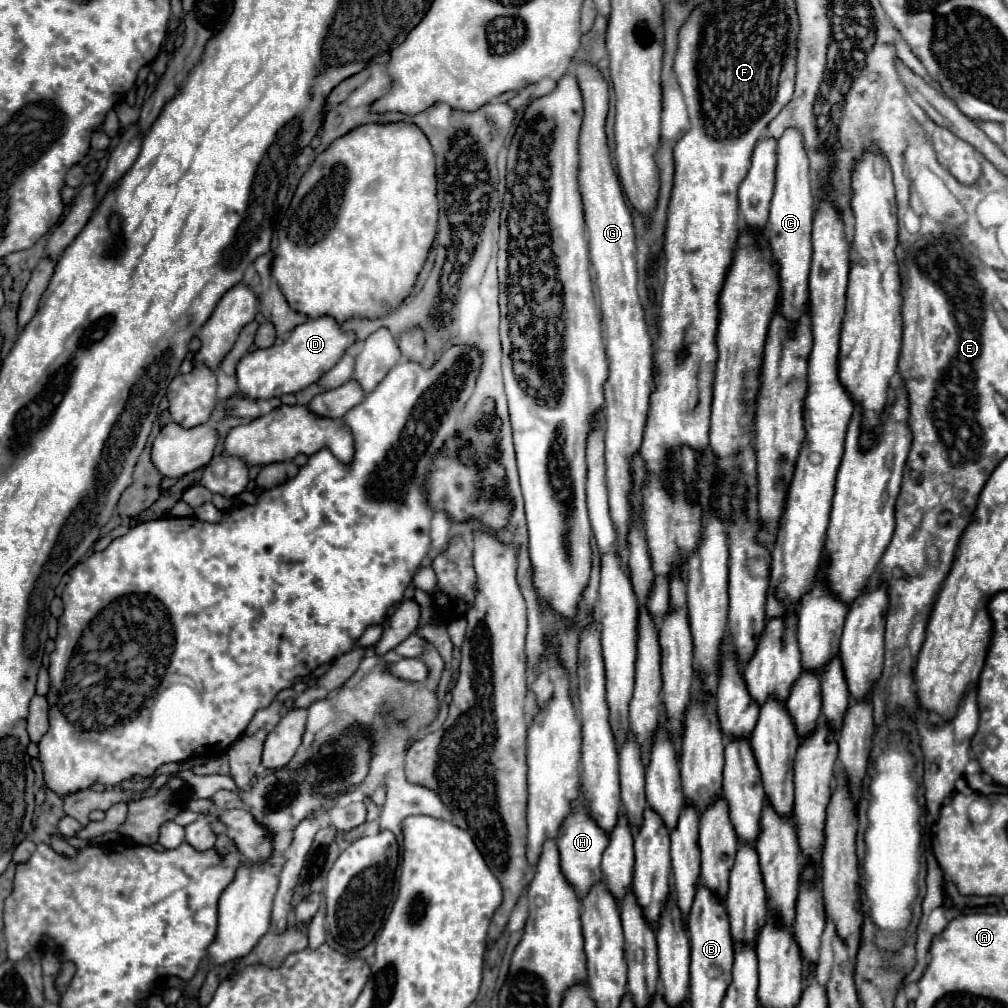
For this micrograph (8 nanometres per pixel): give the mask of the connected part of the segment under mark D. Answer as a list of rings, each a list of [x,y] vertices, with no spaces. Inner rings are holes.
[[[331,316],[307,320],[305,324],[299,324],[283,344],[255,350],[239,360],[237,394],[251,400],[271,400],[281,398],[283,394],[295,394],[315,384],[321,374],[331,370],[353,342],[355,336],[351,332],[341,332],[339,324]]]

